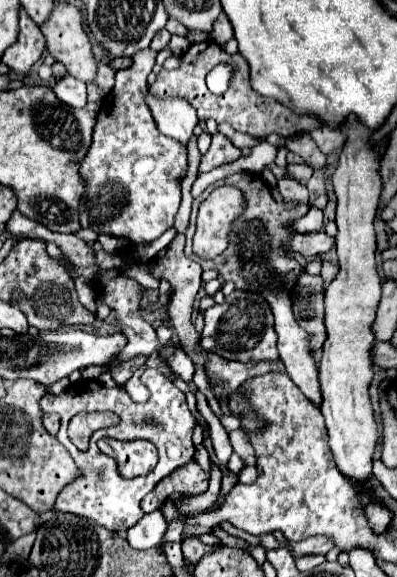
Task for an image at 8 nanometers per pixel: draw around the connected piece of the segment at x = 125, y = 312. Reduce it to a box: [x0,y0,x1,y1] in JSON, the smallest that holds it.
[96,277,158,371]

